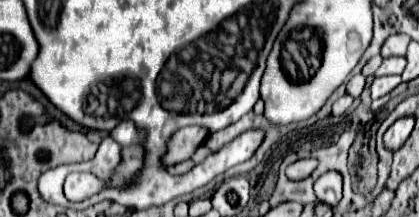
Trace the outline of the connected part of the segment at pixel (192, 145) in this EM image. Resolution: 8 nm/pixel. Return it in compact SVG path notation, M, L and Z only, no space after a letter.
M184 127L176 131L168 141L168 151L162 157L162 165L170 167L174 163L186 161L192 153L206 141L208 131L204 127Z

